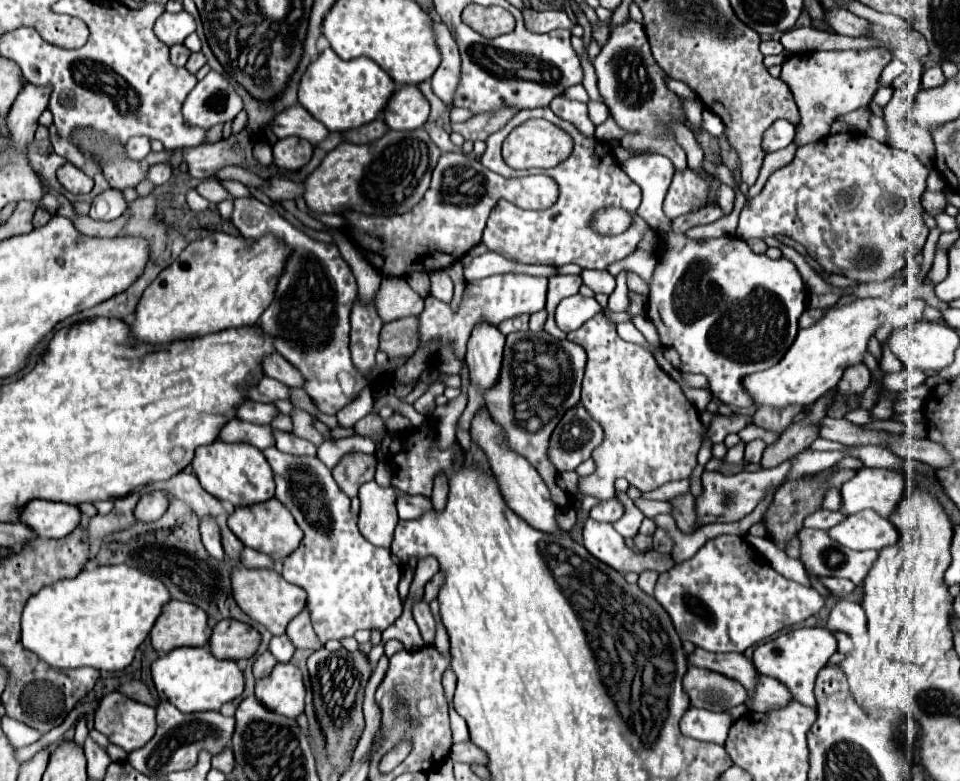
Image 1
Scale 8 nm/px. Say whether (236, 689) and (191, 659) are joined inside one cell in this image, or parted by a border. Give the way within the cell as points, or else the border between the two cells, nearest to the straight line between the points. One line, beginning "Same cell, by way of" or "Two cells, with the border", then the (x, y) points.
Same cell, by way of (217, 691), (195, 666)

